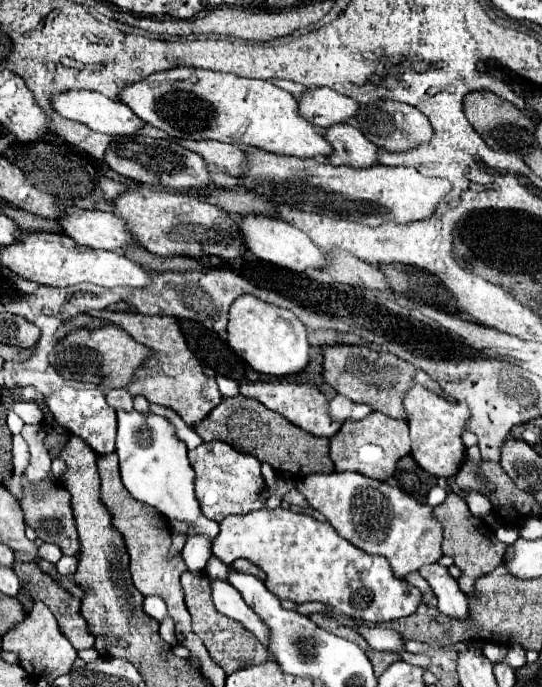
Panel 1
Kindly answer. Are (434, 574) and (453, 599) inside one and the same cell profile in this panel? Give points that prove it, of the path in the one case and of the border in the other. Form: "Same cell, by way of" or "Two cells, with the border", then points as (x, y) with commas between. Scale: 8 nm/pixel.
Same cell, by way of (444, 584)

